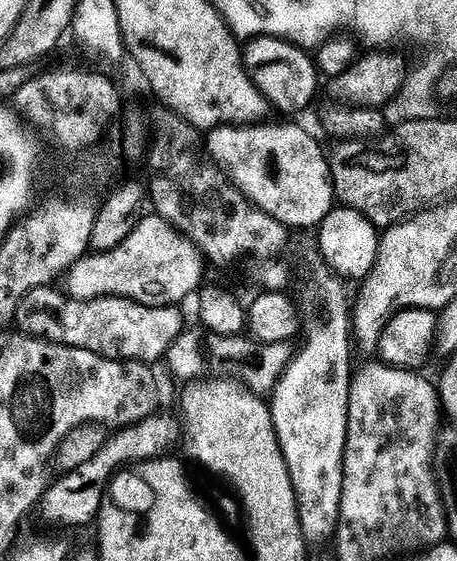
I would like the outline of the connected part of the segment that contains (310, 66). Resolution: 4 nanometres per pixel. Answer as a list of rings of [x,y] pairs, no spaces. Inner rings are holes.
[[[255,37],[243,51],[243,66],[253,85],[267,98],[268,104],[279,111],[303,111],[319,91],[320,72],[317,63],[304,48],[286,39]]]

